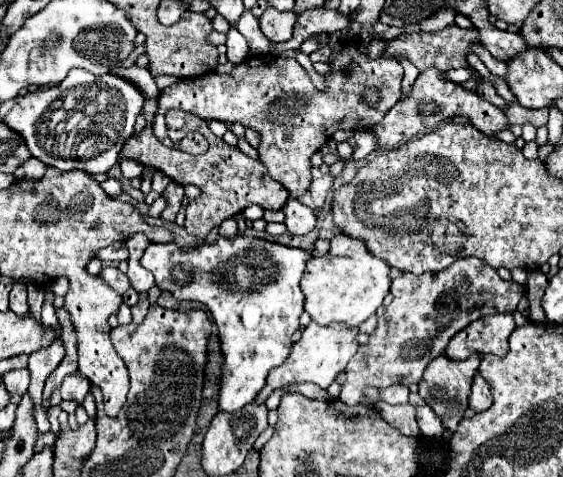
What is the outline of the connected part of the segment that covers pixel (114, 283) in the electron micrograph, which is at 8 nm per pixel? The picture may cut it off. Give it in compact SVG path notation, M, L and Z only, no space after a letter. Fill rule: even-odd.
M105 266L105 268L101 270L101 278L103 278L111 288L115 288L119 294L125 294L127 288L129 288L129 278L127 278L119 268L115 268L115 266Z

